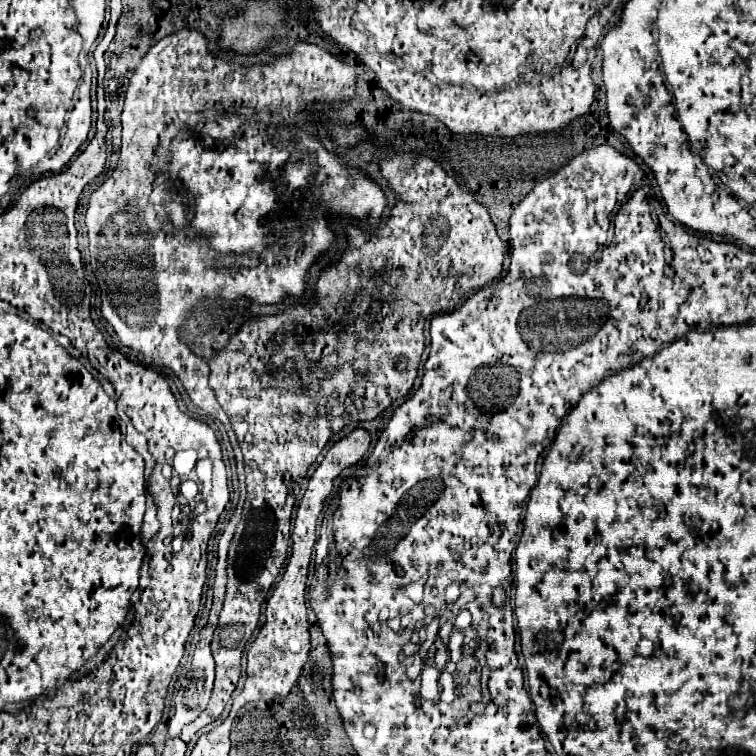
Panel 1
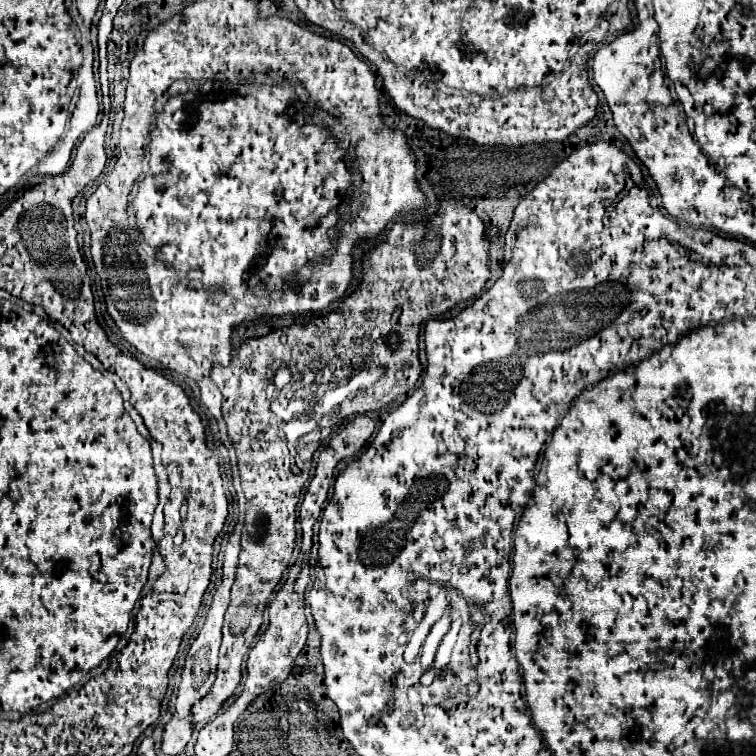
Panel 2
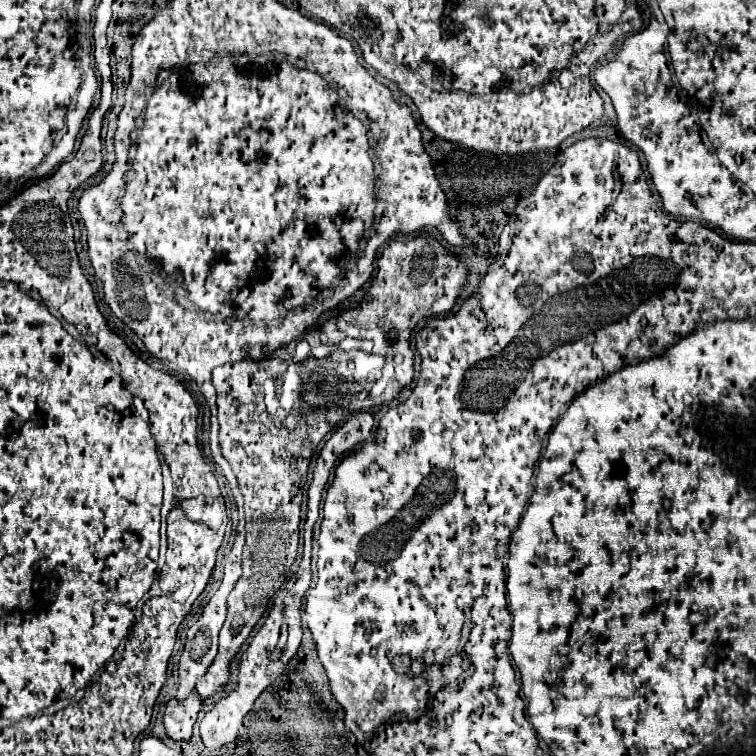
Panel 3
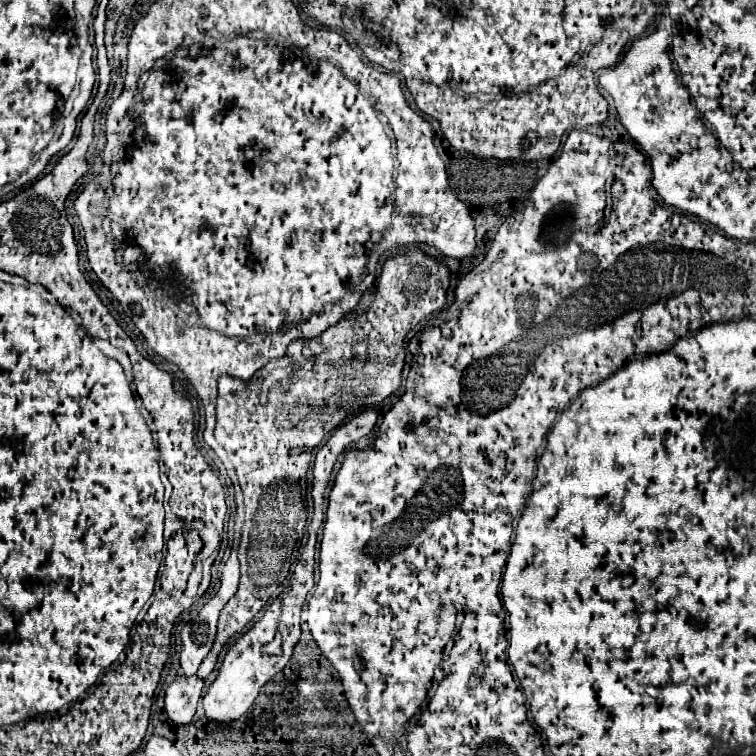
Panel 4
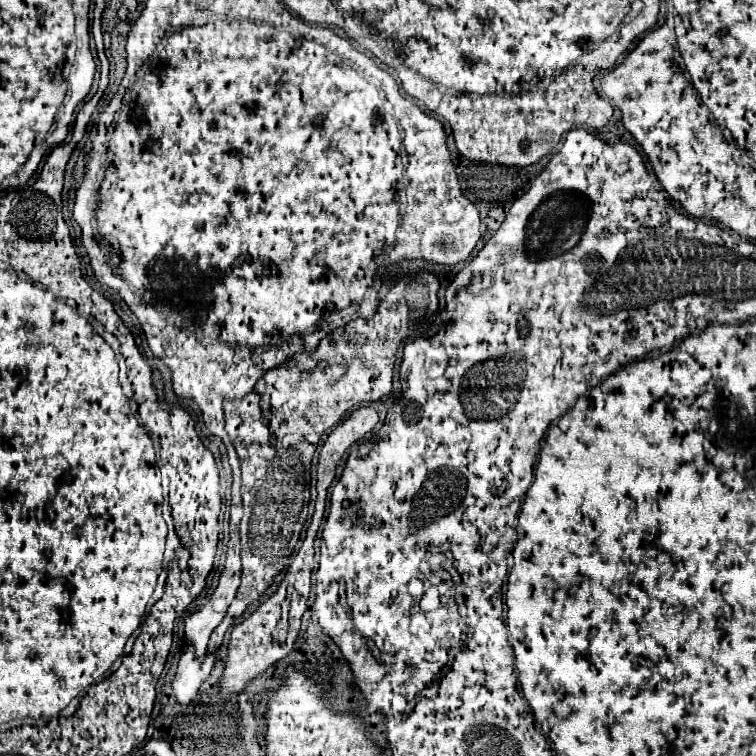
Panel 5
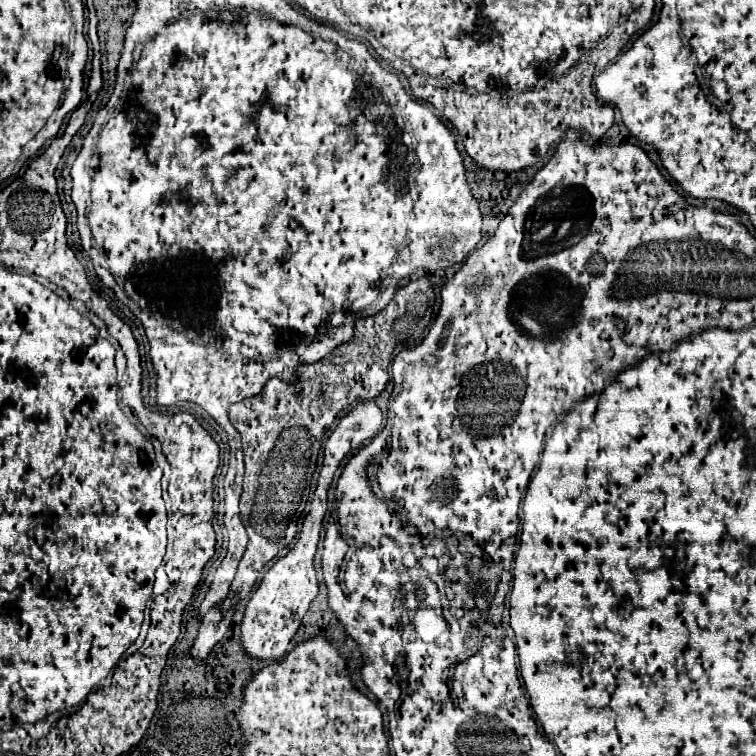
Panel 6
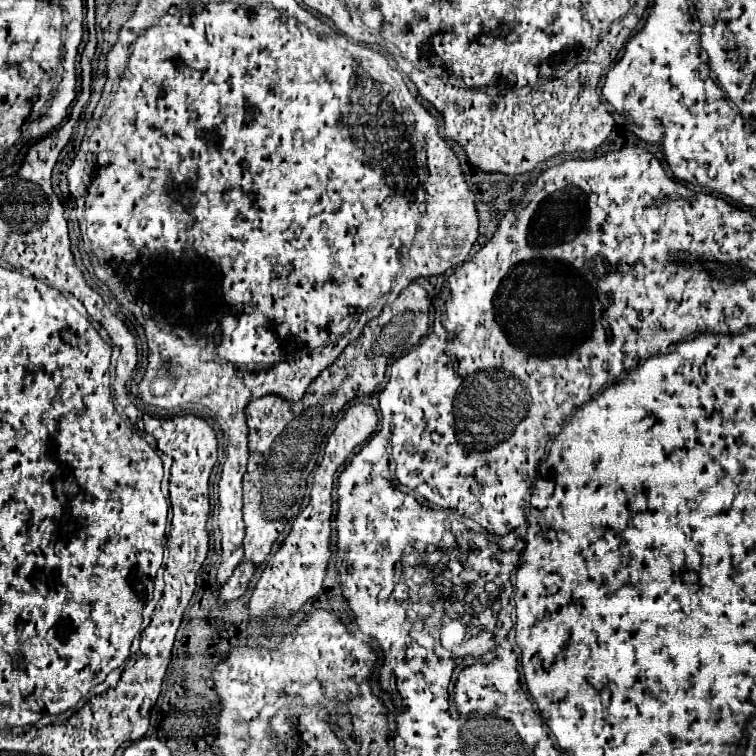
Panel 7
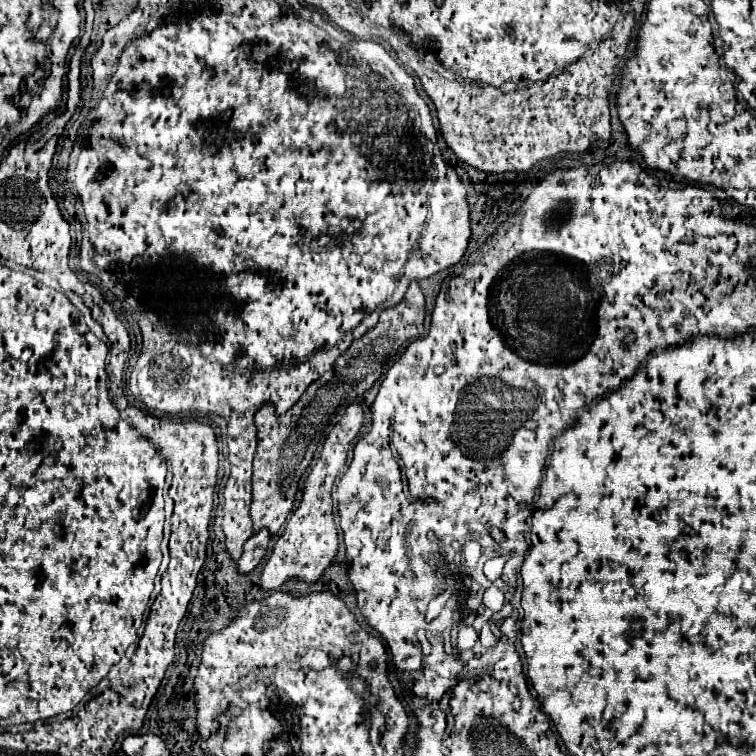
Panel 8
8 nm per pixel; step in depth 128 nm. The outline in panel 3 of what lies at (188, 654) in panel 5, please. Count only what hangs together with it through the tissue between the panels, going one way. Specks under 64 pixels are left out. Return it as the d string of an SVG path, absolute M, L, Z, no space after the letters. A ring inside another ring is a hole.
M192 692L188 696L188 700L178 702L176 698L172 698L166 704L166 712L164 712L164 728L166 728L166 736L174 742L178 740L190 740L192 738L192 726L198 718L202 704L196 696L196 692Z

